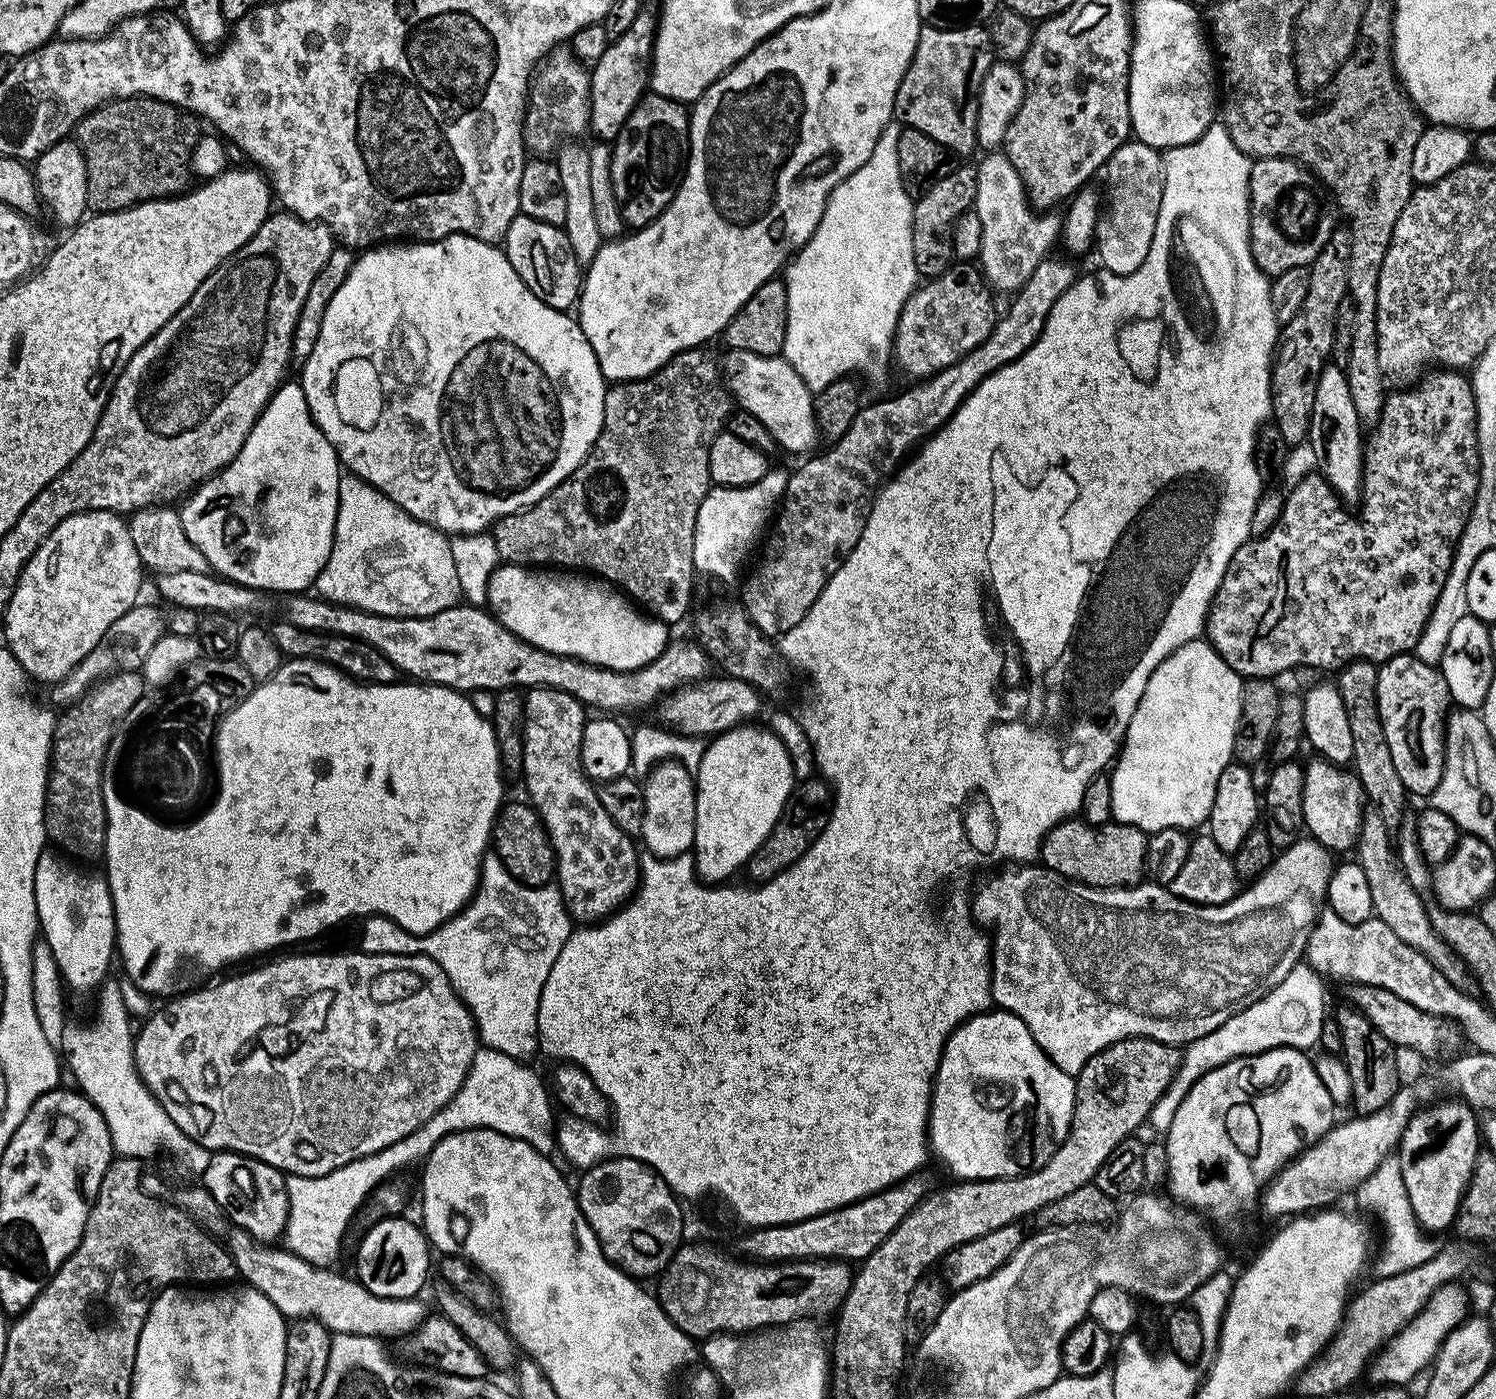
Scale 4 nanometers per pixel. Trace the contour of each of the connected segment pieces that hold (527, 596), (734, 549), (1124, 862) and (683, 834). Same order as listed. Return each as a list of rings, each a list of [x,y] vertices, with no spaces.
[[[501,563],[488,583],[487,607],[502,626],[526,642],[554,654],[573,656],[588,664],[597,664],[600,668],[612,668],[615,672],[633,672],[643,664],[649,664],[658,658],[658,654],[662,654],[670,642],[670,628],[664,621],[645,614],[615,587],[605,586],[599,579],[573,574],[568,570],[537,570],[523,564]]]
[[[773,467],[758,483],[748,487],[713,485],[708,489],[695,520],[692,564],[699,575],[702,573],[722,582],[735,580],[748,550],[755,544],[758,536],[763,535],[780,499],[783,499],[789,475],[788,470]]]
[[[1069,818],[1048,833],[1042,860],[1052,871],[1092,887],[1135,887],[1146,874],[1147,833],[1129,824],[1109,822],[1086,825],[1083,819]]]
[[[665,758],[659,761],[659,763],[657,763],[653,768],[656,769],[654,769],[648,777],[643,777],[642,780],[642,787],[644,790],[644,818],[645,821],[648,822],[645,822],[645,824],[642,826],[640,836],[642,837],[642,841],[644,840],[645,846],[648,847],[647,851],[651,853],[651,855],[661,860],[672,860],[675,858],[675,856],[682,856],[693,851],[692,843],[694,842],[694,823],[692,823],[692,821],[695,821],[696,818],[696,781],[693,773],[690,771],[690,768],[687,768],[687,766],[684,764],[679,764],[679,762],[676,761],[676,758]]]

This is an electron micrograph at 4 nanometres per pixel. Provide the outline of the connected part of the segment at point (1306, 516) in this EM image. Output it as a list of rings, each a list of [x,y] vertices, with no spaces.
[[[1436,370],[1433,376],[1425,375],[1419,382],[1396,390],[1389,395],[1381,410],[1381,418],[1374,425],[1376,437],[1367,445],[1364,454],[1364,487],[1360,490],[1358,516],[1348,519],[1340,497],[1329,487],[1327,480],[1318,472],[1306,475],[1285,495],[1283,512],[1278,522],[1266,535],[1250,538],[1235,551],[1234,558],[1228,563],[1215,597],[1208,608],[1205,635],[1223,661],[1242,678],[1271,679],[1276,675],[1298,666],[1320,670],[1339,671],[1352,660],[1371,660],[1379,666],[1395,655],[1411,653],[1427,626],[1429,616],[1438,602],[1452,558],[1456,554],[1456,544],[1468,524],[1468,515],[1476,501],[1476,491],[1480,485],[1480,453],[1476,444],[1476,394],[1472,381],[1460,370]]]

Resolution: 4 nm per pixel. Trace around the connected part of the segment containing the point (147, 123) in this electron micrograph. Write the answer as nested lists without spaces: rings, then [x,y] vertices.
[[[149,96],[110,100],[83,116],[74,129],[74,139],[80,146],[80,153],[84,155],[88,208],[96,214],[120,212],[123,208],[133,208],[147,200],[166,200],[170,196],[181,195],[189,187],[192,152],[196,141],[202,136],[199,123],[201,121],[193,113]]]

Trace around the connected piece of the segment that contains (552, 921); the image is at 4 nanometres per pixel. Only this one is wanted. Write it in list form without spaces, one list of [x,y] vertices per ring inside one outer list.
[[[488,854],[480,864],[480,883],[476,885],[471,899],[451,920],[447,920],[442,927],[435,928],[429,936],[410,934],[402,930],[402,926],[394,923],[389,916],[369,916],[363,924],[364,933],[360,936],[359,951],[381,956],[423,954],[436,960],[438,966],[442,966],[453,990],[460,995],[460,999],[472,1013],[481,1045],[513,1056],[521,1062],[527,1061],[527,1056],[538,1052],[538,1002],[542,998],[550,966],[554,966],[554,958],[558,958],[568,935],[574,930],[574,921],[564,906],[564,895],[555,883],[546,884],[543,888],[527,888],[508,873],[507,866],[498,857]]]

